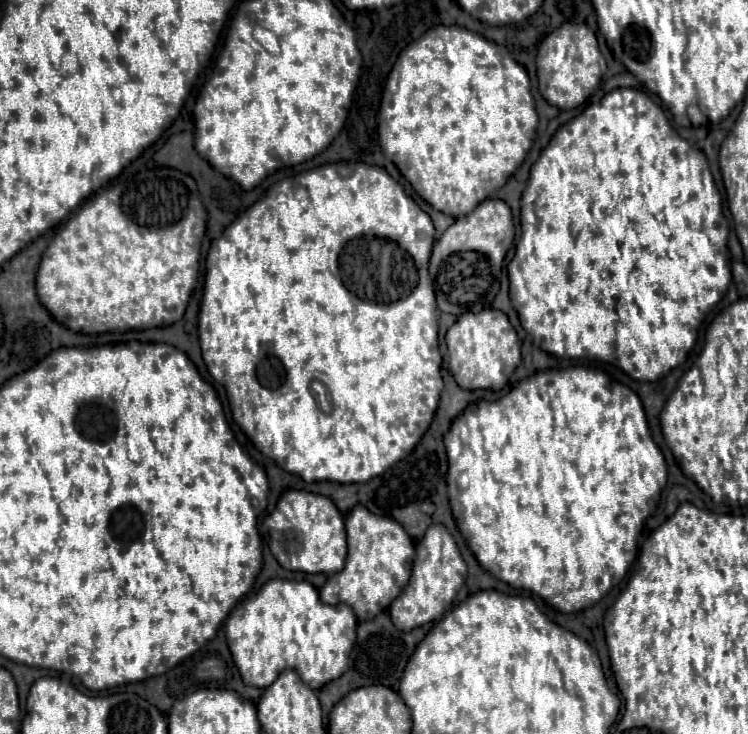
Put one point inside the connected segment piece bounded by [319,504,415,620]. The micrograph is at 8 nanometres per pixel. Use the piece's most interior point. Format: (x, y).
(380, 557)

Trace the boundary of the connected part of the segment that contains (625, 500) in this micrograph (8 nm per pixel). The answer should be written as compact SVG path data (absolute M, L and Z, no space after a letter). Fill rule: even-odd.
M571 366L563 370L541 370L533 376L527 376L517 382L503 398L487 402L479 400L463 410L461 416L457 416L445 434L445 448L449 458L449 470L447 470L447 496L451 504L453 518L467 540L471 552L479 560L479 564L489 570L495 578L521 588L529 590L543 600L547 600L553 608L557 608L563 614L577 614L595 602L599 602L615 584L619 584L627 570L631 568L633 560L637 558L637 538L643 528L645 518L653 510L651 500L659 500L661 486L667 480L665 460L661 450L655 446L651 432L647 438L647 418L645 410L641 406L639 396L625 384L615 382L599 368L587 368L587 366Z

